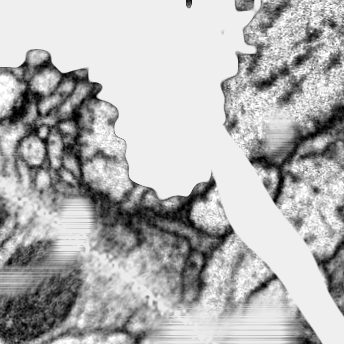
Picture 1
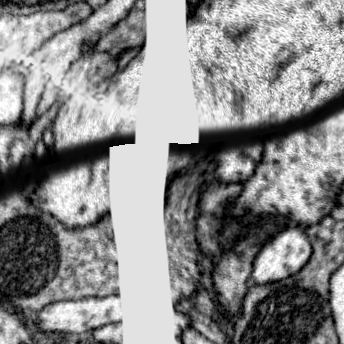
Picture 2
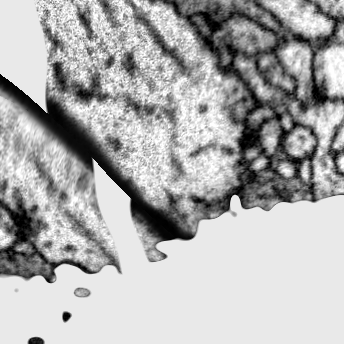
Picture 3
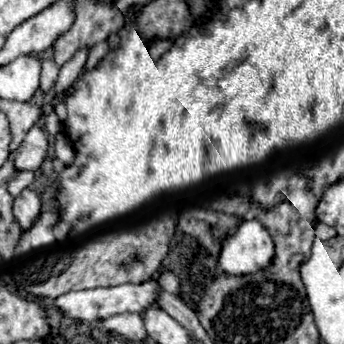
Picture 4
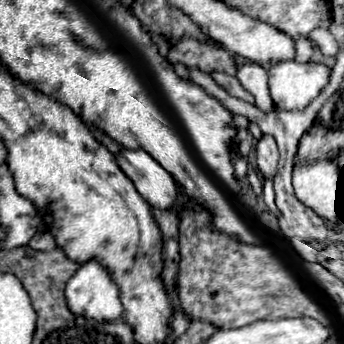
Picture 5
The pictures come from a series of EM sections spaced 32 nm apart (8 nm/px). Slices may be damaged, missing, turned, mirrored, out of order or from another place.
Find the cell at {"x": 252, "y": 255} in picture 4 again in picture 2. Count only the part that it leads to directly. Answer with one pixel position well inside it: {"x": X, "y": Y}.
{"x": 285, "y": 255}

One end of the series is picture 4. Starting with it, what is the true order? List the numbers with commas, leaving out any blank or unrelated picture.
4, 2, 5, 3, 1

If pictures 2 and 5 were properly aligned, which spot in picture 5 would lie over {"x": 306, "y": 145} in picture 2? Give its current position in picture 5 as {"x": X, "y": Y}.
{"x": 65, "y": 153}

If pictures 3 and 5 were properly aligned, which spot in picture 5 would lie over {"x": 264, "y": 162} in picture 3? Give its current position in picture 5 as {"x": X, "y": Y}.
{"x": 242, "y": 169}

